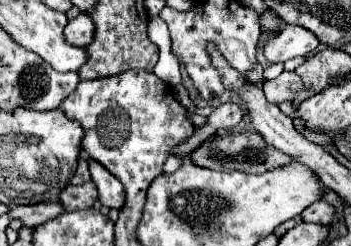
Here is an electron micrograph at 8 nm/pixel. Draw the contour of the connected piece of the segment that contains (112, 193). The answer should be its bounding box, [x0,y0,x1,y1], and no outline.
[89,160,125,208]

